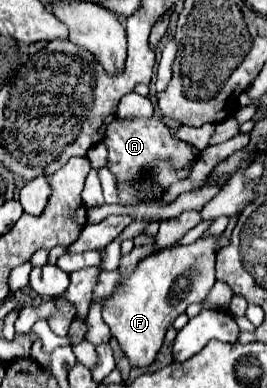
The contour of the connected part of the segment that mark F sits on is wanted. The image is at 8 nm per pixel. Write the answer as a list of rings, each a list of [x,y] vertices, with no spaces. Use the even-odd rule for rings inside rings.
[[[199,237],[191,245],[177,243],[149,255],[137,265],[123,289],[109,299],[103,309],[103,321],[111,327],[111,333],[117,337],[133,367],[153,363],[163,345],[165,331],[171,327],[175,317],[185,313],[187,305],[205,299],[215,283],[217,245],[219,237]],[[181,277],[187,277],[189,283],[179,283]]]

